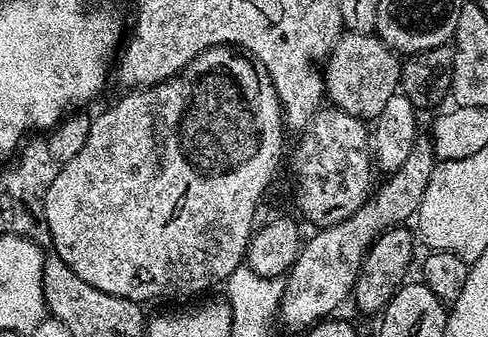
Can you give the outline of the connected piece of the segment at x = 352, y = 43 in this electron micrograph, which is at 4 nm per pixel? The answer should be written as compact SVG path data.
M346 32L336 45L323 67L325 94L328 102L341 111L362 121L372 121L383 111L387 100L400 88L402 64L398 54L376 34Z

